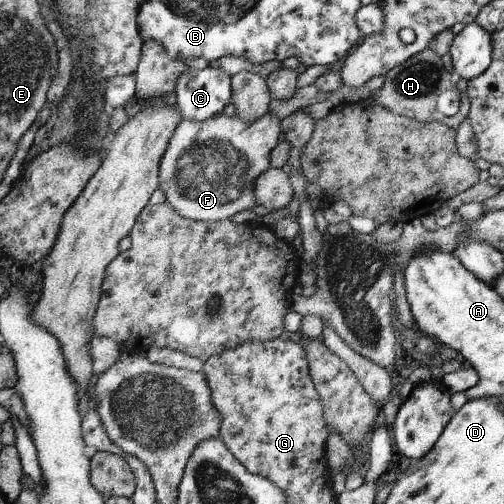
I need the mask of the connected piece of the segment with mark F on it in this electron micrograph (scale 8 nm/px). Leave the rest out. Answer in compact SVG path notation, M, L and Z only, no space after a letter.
M269 112L253 123L245 123L237 114L230 117L222 114L200 122L180 121L161 158L159 189L165 194L165 202L183 217L202 222L230 219L232 215L252 208L257 204L254 185L261 174L270 168L270 157L282 133L281 122Z

